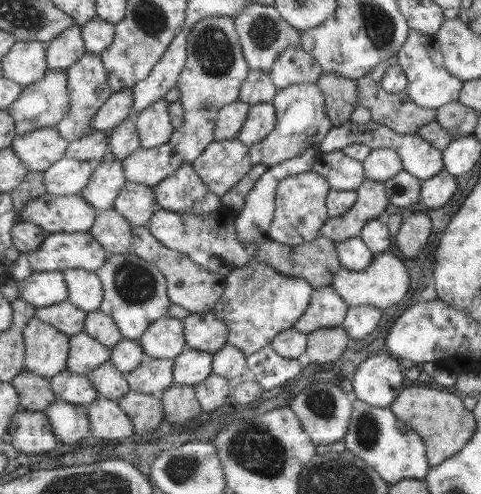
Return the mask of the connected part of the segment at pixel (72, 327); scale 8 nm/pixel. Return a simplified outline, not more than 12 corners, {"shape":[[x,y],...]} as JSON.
{"shape":[[66,299],[35,316],[72,337],[85,330],[87,312]]}

